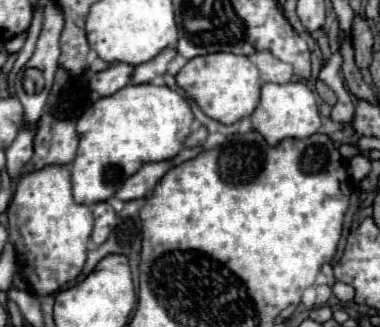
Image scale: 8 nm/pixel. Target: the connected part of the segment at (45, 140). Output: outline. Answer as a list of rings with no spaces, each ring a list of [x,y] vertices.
[[[45,112],[37,122],[33,156],[25,166],[25,172],[33,172],[45,164],[69,164],[75,158],[79,134],[75,122],[59,120]]]

